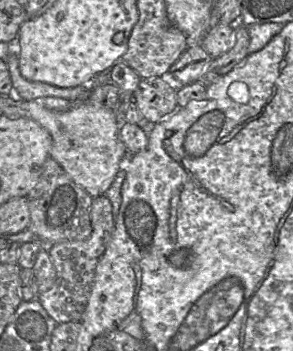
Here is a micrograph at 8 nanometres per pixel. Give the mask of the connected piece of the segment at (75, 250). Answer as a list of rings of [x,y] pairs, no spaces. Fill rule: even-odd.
[[[104,196],[93,198],[90,210],[91,235],[81,241],[62,241],[49,248],[49,255],[56,270],[52,287],[37,295],[37,300],[58,324],[81,321],[90,297],[96,268],[112,237],[115,224],[110,201]]]

